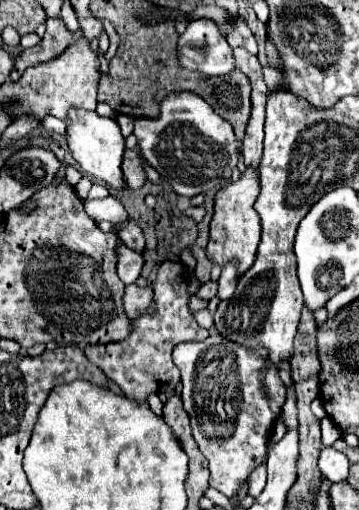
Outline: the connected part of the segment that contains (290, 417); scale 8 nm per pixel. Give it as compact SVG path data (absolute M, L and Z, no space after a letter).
M293 384L286 390L286 402L282 408L281 415L284 417L284 423L286 423L286 427L288 427L288 429L298 428L298 411Z

